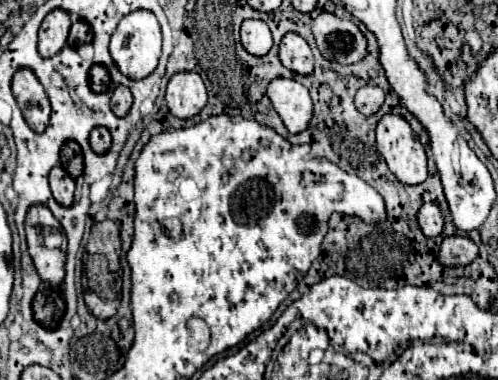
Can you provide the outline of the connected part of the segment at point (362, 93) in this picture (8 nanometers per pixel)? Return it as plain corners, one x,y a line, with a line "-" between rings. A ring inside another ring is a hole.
364,85
356,93
356,107
364,115
372,115
372,113
376,113
382,107
384,99
386,99
386,91
384,89
380,89
376,85

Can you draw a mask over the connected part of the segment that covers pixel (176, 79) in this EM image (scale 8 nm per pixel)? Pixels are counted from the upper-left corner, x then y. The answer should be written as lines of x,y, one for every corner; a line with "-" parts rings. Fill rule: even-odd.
194,71
174,73
166,87
166,103
172,115
188,119
200,113
206,105
206,85

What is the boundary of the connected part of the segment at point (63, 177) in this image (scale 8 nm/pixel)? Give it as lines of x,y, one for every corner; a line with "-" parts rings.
58,165
50,171
48,175
48,181
50,181
50,189
52,189
52,195
58,203
62,205
72,205
74,203
74,189
76,189
76,183
74,179

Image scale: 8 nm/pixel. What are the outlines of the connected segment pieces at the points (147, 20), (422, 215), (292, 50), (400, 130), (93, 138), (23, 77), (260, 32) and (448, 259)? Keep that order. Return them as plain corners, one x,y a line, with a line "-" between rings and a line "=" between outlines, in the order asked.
138,9
138,11
126,15
118,23
118,29
114,31
112,41
110,41
110,53
112,53
118,69
126,77
142,79
156,69
158,57
160,57
160,45
162,45
162,35
160,35
160,25
158,25
156,15
152,11
=
424,203
418,213
418,223
426,237
438,237
444,229
444,215
436,203
=
294,31
282,37
280,59
286,67
290,67
294,73
300,73
300,75
310,75
310,71
314,69
314,57
306,39
302,39
=
388,113
376,127
376,145
390,171
406,185
420,185
428,177
426,149
402,115
=
94,127
90,131
90,147
96,151
96,153
106,153
110,149
110,131
106,127
=
20,67
12,77
12,93
28,127
34,131
44,131
50,119
50,101
38,77
30,69
=
246,19
240,29
242,45
252,55
266,55
272,47
272,33
262,19
=
460,235
444,237
440,247
440,261
450,267
468,265
476,259
476,255
478,255
478,245
472,239

